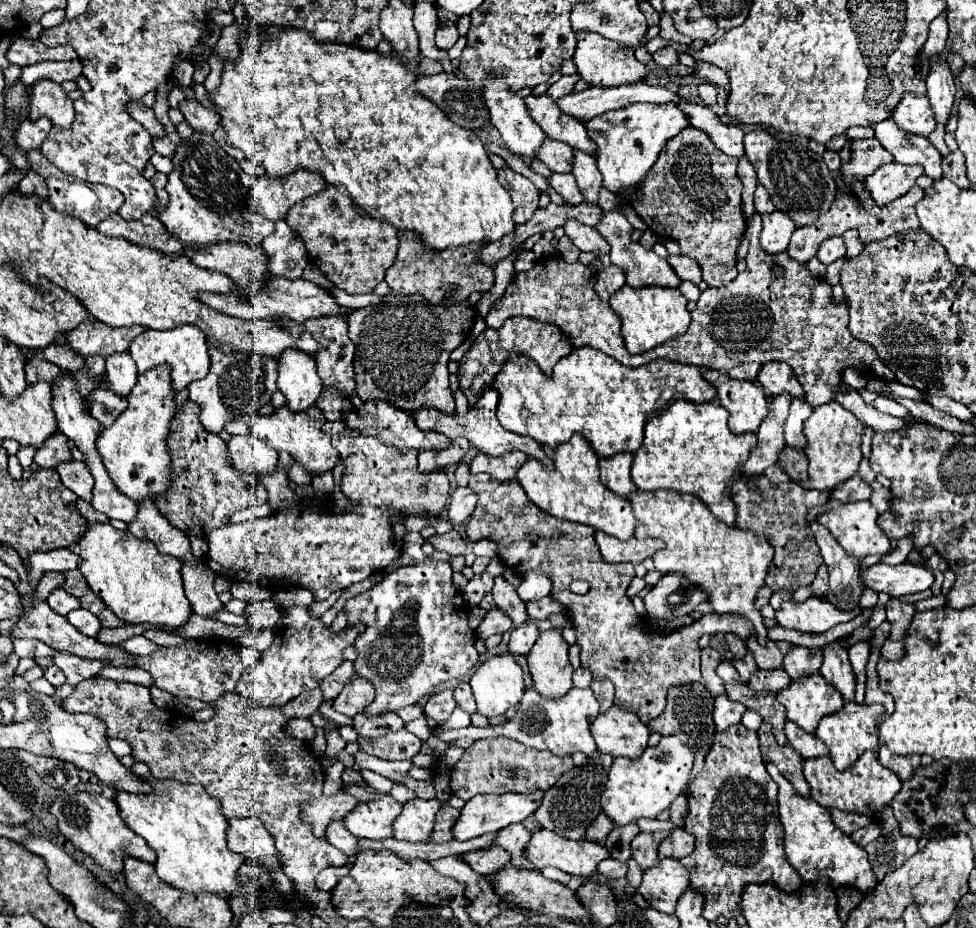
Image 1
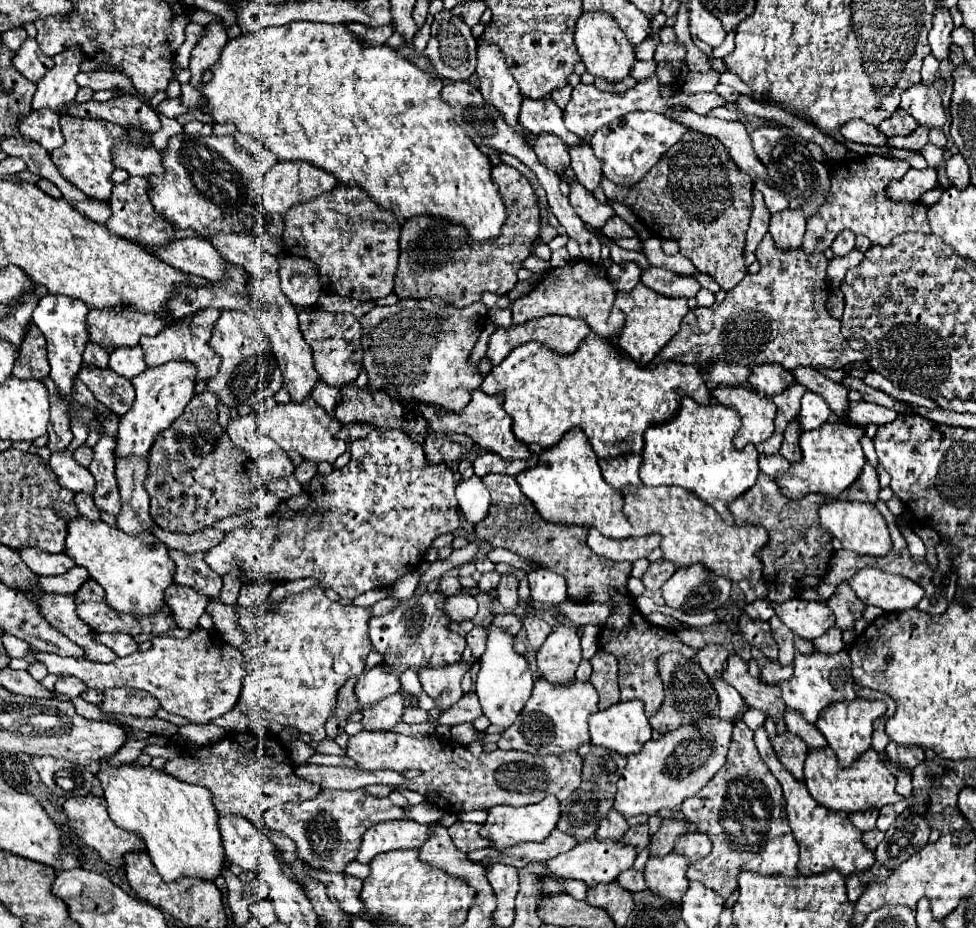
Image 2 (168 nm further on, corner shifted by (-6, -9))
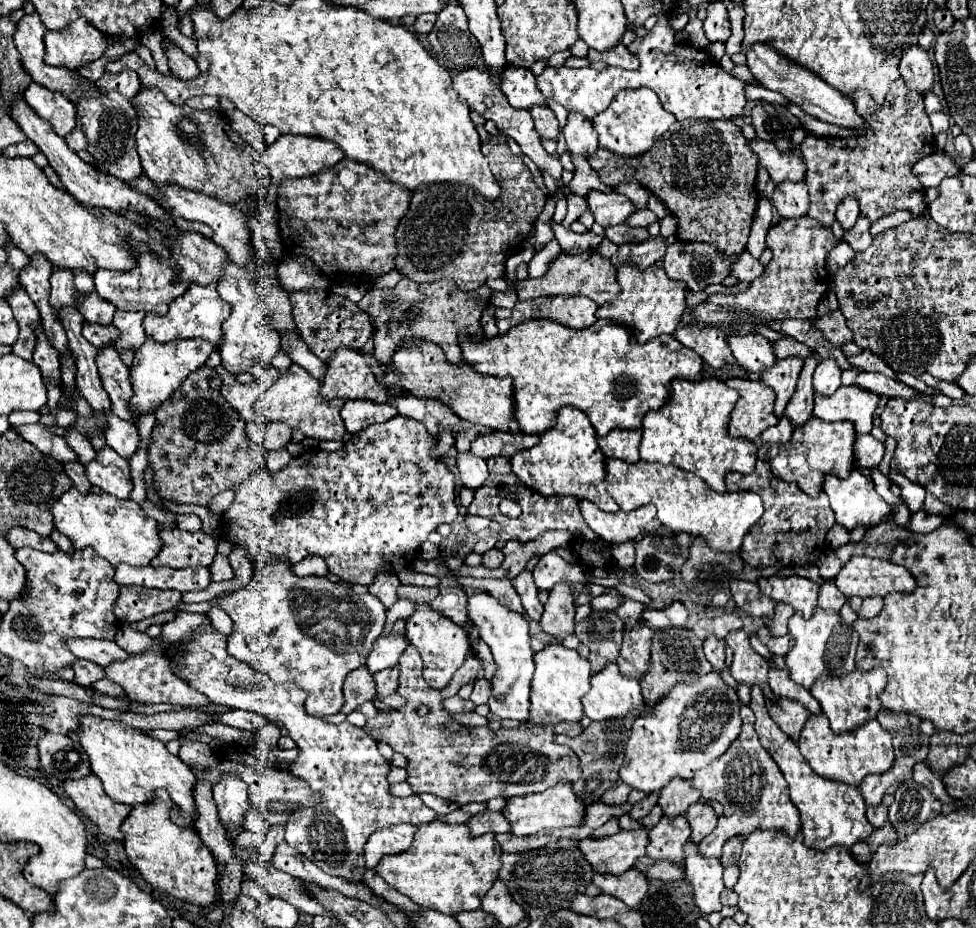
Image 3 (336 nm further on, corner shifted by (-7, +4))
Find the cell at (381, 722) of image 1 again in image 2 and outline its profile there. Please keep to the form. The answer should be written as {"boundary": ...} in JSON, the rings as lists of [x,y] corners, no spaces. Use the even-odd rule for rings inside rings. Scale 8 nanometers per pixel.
{"boundary":[[[393,693],[389,697],[385,697],[381,703],[373,705],[371,709],[363,711],[363,729],[367,731],[389,731],[391,727],[395,727],[397,723],[401,723],[403,717],[403,697],[401,693]]]}

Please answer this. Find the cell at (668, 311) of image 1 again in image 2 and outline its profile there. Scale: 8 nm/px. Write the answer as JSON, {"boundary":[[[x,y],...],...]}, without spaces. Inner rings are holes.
{"boundary":[[[637,285],[629,293],[617,293],[615,297],[615,307],[621,309],[627,315],[625,327],[619,331],[619,347],[637,363],[649,363],[671,339],[673,335],[681,329],[681,321],[687,315],[687,299],[671,299],[657,295],[645,285]]]}

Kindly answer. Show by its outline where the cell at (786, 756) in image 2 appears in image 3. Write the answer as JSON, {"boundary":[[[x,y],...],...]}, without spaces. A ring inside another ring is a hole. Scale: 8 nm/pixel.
{"boundary":[[[778,698],[768,712],[772,720],[782,728],[782,732],[786,732],[792,740],[800,738],[802,726],[810,716],[806,706],[800,706],[800,702],[792,702],[788,698]]]}

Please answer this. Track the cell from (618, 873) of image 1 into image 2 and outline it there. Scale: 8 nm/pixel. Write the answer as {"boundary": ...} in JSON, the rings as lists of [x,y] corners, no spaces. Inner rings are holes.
{"boundary":[[[635,869],[623,871],[615,881],[617,881],[621,887],[625,887],[627,891],[633,891],[633,893],[647,889],[647,885],[645,885],[645,881],[643,881],[643,873],[641,873],[641,871],[635,871]]]}

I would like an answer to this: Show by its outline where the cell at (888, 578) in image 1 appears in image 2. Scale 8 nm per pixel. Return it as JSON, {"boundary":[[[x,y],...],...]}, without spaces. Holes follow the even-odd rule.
{"boundary":[[[861,569],[849,579],[849,585],[865,605],[881,607],[887,613],[913,609],[925,597],[923,587],[915,581],[879,569]]]}

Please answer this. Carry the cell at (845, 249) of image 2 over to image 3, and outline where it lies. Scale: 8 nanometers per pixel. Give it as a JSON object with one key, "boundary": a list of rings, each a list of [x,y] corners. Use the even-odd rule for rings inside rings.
{"boundary":[[[844,198],[836,208],[836,220],[842,224],[844,230],[850,230],[856,224],[858,214],[860,214],[860,206],[856,198]]]}

